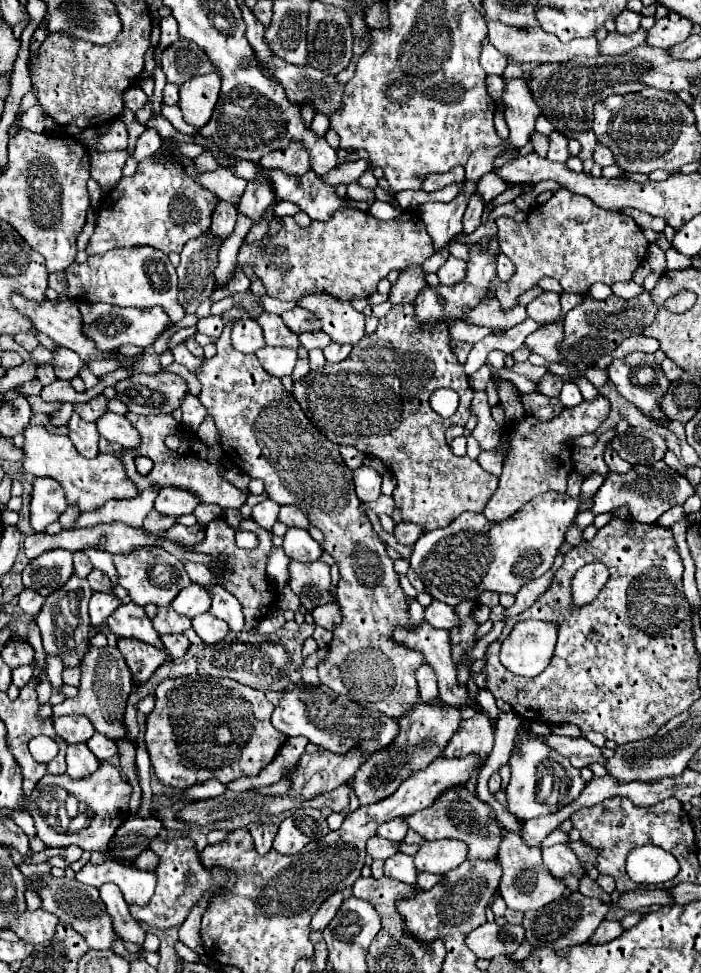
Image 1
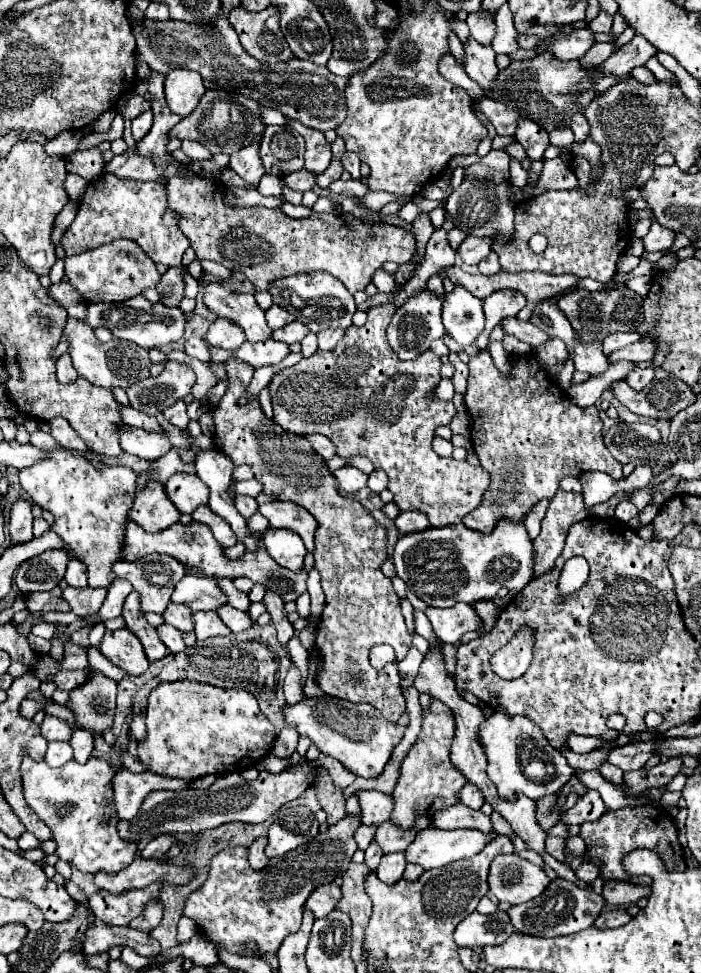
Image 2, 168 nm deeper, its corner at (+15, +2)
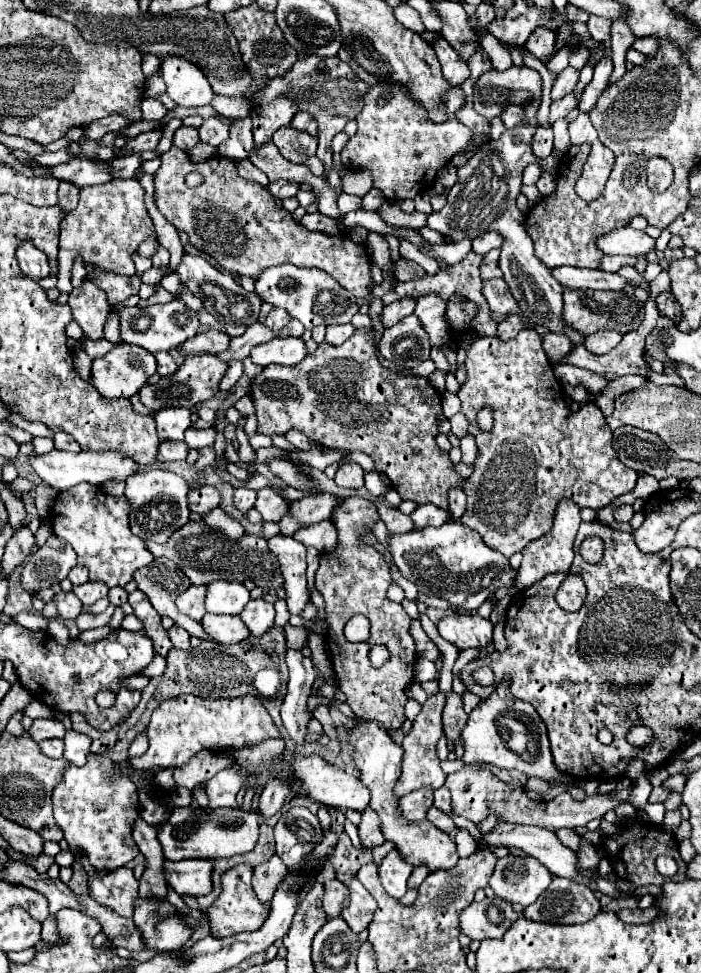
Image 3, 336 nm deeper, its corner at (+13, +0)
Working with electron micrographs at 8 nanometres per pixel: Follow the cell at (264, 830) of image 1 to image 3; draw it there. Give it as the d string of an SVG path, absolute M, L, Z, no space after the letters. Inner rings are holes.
M271 855L257 867L253 867L253 889L259 895L263 903L269 903L275 889L279 887L279 881L287 875L287 867L277 855Z

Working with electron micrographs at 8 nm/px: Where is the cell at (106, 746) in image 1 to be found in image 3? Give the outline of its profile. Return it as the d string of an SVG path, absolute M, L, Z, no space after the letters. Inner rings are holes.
M67 727L67 735L65 735L63 741L65 741L65 759L69 763L75 763L75 765L81 767L87 761L91 739L87 735L77 733L71 727Z

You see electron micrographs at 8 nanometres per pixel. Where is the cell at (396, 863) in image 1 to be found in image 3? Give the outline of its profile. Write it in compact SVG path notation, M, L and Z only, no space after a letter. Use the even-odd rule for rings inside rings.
M393 849L379 865L379 875L381 875L381 883L383 883L385 891L391 897L401 899L407 891L407 881L411 877L413 869L415 867L411 867L411 863L407 863L403 859L403 855L399 855L399 851Z

